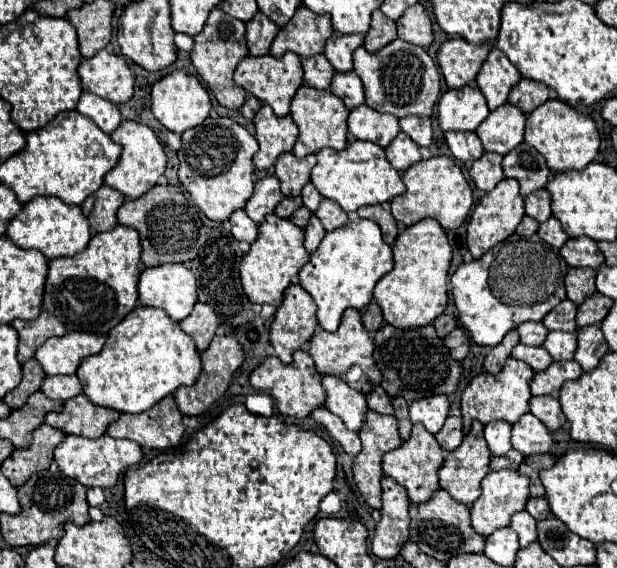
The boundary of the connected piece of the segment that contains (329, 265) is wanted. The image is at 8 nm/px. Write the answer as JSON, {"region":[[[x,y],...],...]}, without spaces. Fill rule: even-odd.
{"region":[[[353,220],[339,232],[327,232],[323,246],[311,254],[311,262],[301,268],[299,284],[317,302],[319,326],[327,332],[339,328],[341,316],[347,308],[363,310],[371,298],[379,278],[393,270],[393,250],[383,242],[381,228],[371,220]]]}

